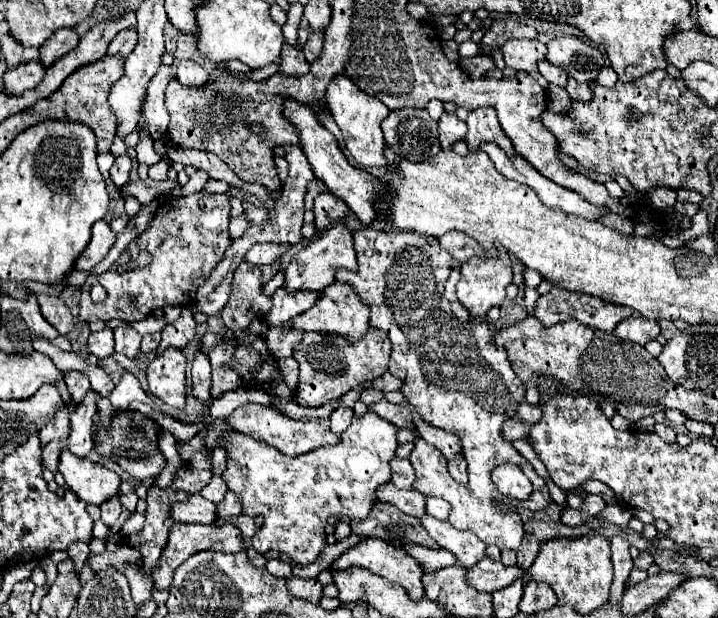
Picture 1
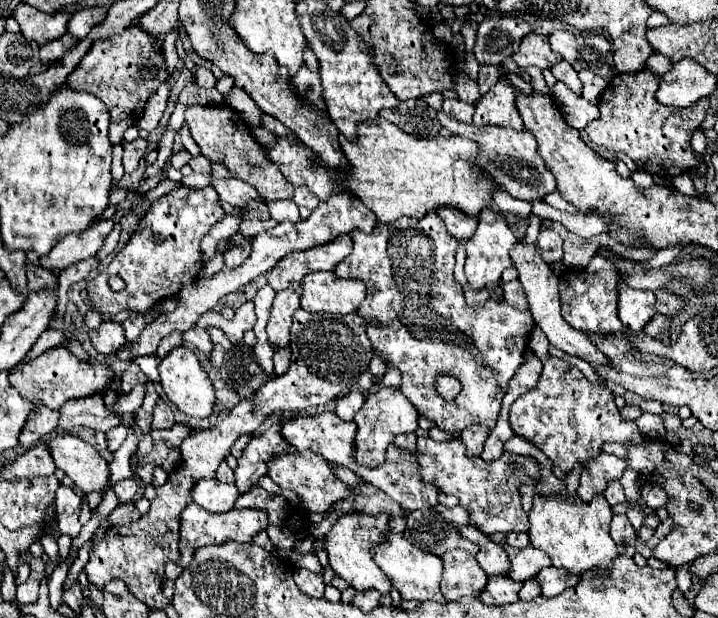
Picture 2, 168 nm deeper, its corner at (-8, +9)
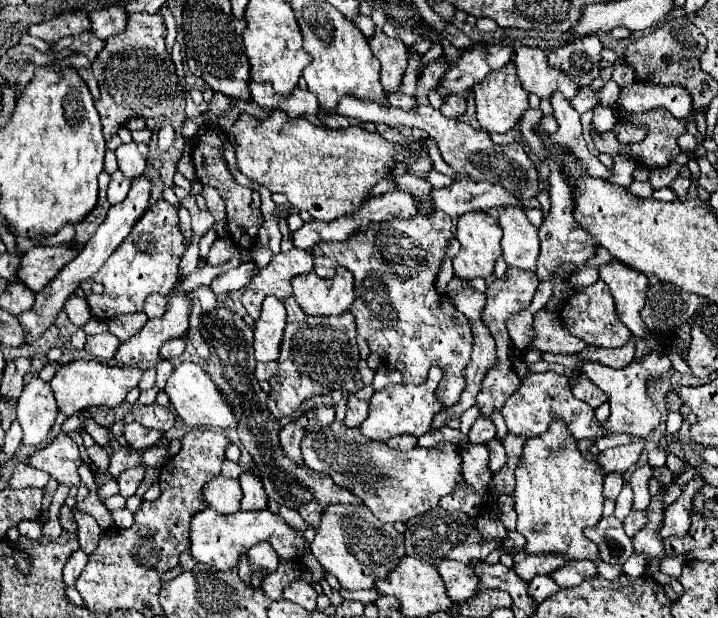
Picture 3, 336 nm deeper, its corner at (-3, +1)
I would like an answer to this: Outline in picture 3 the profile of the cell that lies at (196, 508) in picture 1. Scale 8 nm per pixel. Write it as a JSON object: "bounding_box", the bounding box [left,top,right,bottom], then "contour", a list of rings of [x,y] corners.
{"bounding_box":[203,474,241,514],"contour":[[[221,474],[215,476],[203,490],[205,500],[211,508],[221,514],[233,514],[239,510],[241,504],[241,486],[239,480],[223,478]]]}

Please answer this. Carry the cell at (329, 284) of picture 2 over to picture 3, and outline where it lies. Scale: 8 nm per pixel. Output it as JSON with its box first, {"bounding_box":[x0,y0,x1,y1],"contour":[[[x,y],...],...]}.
{"bounding_box":[291,268,355,316],"contour":[[[335,268],[333,278],[319,278],[315,272],[295,276],[291,284],[295,300],[307,316],[343,314],[355,300],[353,276],[347,268]]]}

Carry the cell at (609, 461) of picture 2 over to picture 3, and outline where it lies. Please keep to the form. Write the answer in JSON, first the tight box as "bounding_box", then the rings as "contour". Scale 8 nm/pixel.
{"bounding_box":[597,440,645,474],"contour":[[[633,440],[631,444],[615,446],[615,448],[609,448],[609,450],[601,452],[597,456],[597,460],[601,464],[603,474],[609,474],[609,472],[623,474],[625,470],[629,470],[639,460],[643,448],[645,448],[645,442],[643,440]]]}

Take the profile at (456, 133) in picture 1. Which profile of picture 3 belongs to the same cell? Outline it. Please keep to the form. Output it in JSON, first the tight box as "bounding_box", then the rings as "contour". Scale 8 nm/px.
{"bounding_box":[441,94,467,118],"contour":[[[459,94],[447,96],[447,100],[441,106],[441,112],[447,118],[459,118],[461,114],[465,114],[465,110],[467,110],[467,98],[459,96]]]}

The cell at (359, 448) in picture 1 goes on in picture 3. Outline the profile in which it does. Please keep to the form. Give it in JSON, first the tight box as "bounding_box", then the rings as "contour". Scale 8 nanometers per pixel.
{"bounding_box":[361,378,445,440],"contour":[[[427,378],[423,384],[391,384],[371,398],[371,410],[367,420],[361,424],[361,434],[371,440],[389,440],[399,434],[413,434],[421,436],[431,428],[431,420],[439,414],[445,406],[437,398],[439,382],[435,378]]]}

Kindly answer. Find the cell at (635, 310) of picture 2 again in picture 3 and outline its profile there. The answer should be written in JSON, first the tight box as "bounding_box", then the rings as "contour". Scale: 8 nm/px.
{"bounding_box":[599,258,651,338],"contour":[[[611,258],[609,264],[599,266],[599,276],[609,286],[623,324],[633,332],[633,336],[649,338],[651,332],[639,318],[639,310],[645,306],[649,288],[647,276],[643,272],[635,272],[635,268],[627,268],[627,264],[619,264],[615,258]]]}

